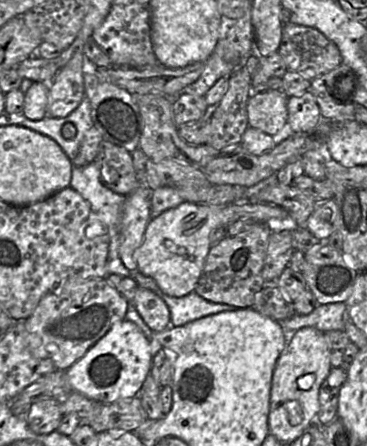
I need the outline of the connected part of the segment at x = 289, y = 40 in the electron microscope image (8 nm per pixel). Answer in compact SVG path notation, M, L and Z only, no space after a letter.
M284 25L278 52L288 70L310 81L342 64L335 43L316 28L304 25Z

